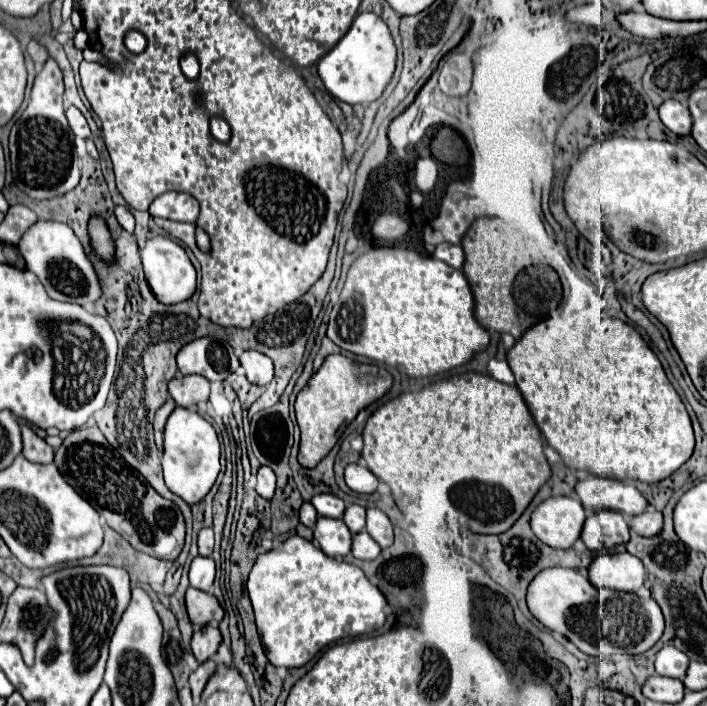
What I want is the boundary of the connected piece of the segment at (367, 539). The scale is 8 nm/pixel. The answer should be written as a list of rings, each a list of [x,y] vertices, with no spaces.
[[[363,530],[359,534],[353,536],[353,548],[351,548],[351,554],[359,560],[375,560],[379,556],[381,548],[377,546],[377,542]]]

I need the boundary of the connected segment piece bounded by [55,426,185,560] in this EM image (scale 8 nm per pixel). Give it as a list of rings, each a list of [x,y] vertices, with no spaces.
[[[97,426],[69,432],[63,444],[55,450],[55,464],[67,484],[89,500],[105,522],[129,540],[133,548],[161,560],[177,560],[185,544],[185,522],[181,510],[171,500],[161,498],[135,468],[127,466]]]

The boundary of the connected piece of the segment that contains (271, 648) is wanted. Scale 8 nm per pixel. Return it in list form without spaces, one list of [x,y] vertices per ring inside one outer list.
[[[289,536],[279,548],[259,556],[249,574],[247,590],[255,610],[257,630],[265,646],[265,654],[269,662],[277,668],[299,668],[307,664],[313,656],[317,656],[325,646],[341,638],[355,638],[375,632],[385,624],[387,600],[379,592],[379,588],[367,580],[363,570],[353,564],[325,556],[319,548],[313,546],[313,542],[301,536]]]

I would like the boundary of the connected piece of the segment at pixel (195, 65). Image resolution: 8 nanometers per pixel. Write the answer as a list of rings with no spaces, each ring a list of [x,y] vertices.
[[[185,54],[185,56],[182,56],[180,66],[182,72],[189,79],[196,80],[198,78],[200,66],[197,57],[194,54]]]

